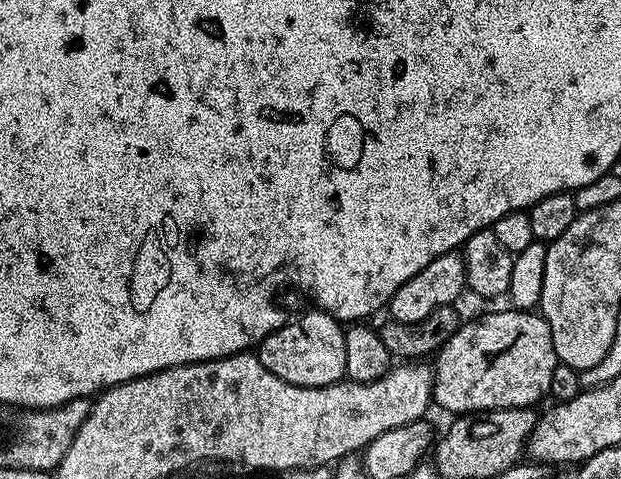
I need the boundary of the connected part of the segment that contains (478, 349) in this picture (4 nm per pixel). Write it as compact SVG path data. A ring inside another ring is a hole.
M507 308L507 310L495 310L492 314L483 314L472 322L464 321L457 332L449 341L437 351L433 358L433 402L436 407L448 410L451 416L473 414L481 410L504 410L505 408L517 408L518 406L534 407L547 394L551 381L555 378L557 363L553 352L553 336L549 336L549 324L543 320L542 314L530 310Z

